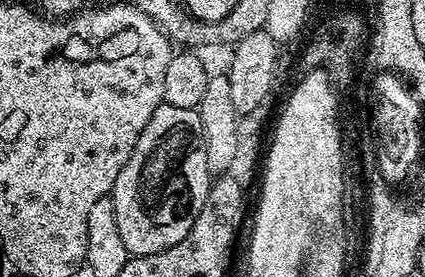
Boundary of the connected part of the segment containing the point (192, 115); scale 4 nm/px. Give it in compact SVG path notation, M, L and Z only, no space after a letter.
M165 101L148 117L128 165L120 169L112 192L116 226L131 256L160 253L188 237L188 229L200 217L212 176L208 169L208 149L204 145L204 125L193 107L180 109Z

